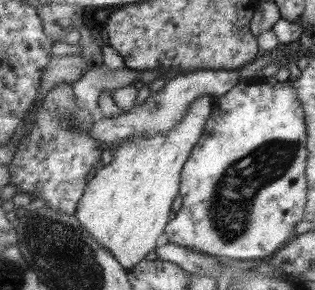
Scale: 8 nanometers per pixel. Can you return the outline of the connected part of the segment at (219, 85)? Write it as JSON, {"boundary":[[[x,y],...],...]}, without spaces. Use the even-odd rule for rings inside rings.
{"boundary":[[[199,70],[178,75],[167,82],[158,93],[150,95],[143,104],[134,105],[129,113],[123,114],[120,118],[101,118],[101,120],[94,122],[90,135],[99,142],[114,144],[114,142],[128,139],[131,136],[153,136],[158,132],[172,130],[187,115],[189,105],[195,103],[197,99],[201,99],[201,96],[226,93],[230,88],[238,85],[240,83],[238,71]]]}

